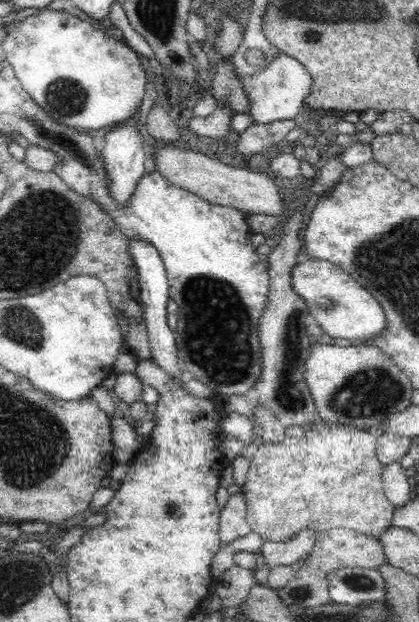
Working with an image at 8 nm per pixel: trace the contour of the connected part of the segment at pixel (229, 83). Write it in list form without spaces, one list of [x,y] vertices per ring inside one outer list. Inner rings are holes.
[[[232,53],[232,57],[230,59],[220,59],[220,55],[218,55],[218,63],[217,63],[217,70],[212,80],[212,97],[216,101],[216,106],[224,106],[224,108],[229,108],[232,111],[232,115],[234,114],[241,114],[248,112],[248,98],[246,93],[242,87],[242,80],[237,79],[238,77],[238,69],[233,69],[234,61],[234,53]]]

